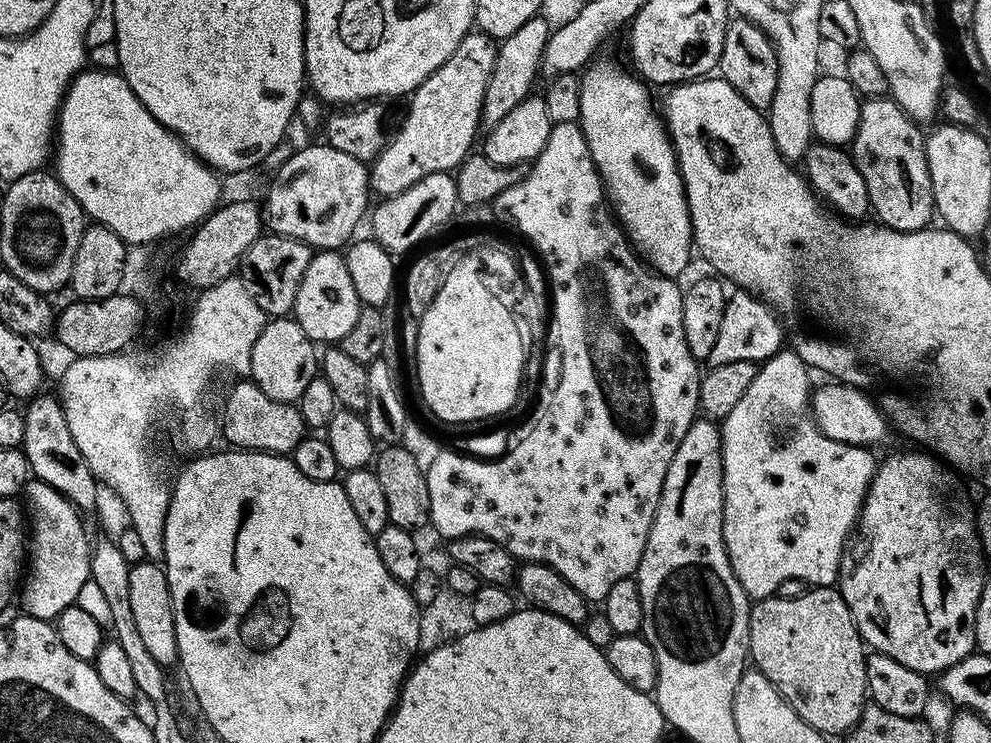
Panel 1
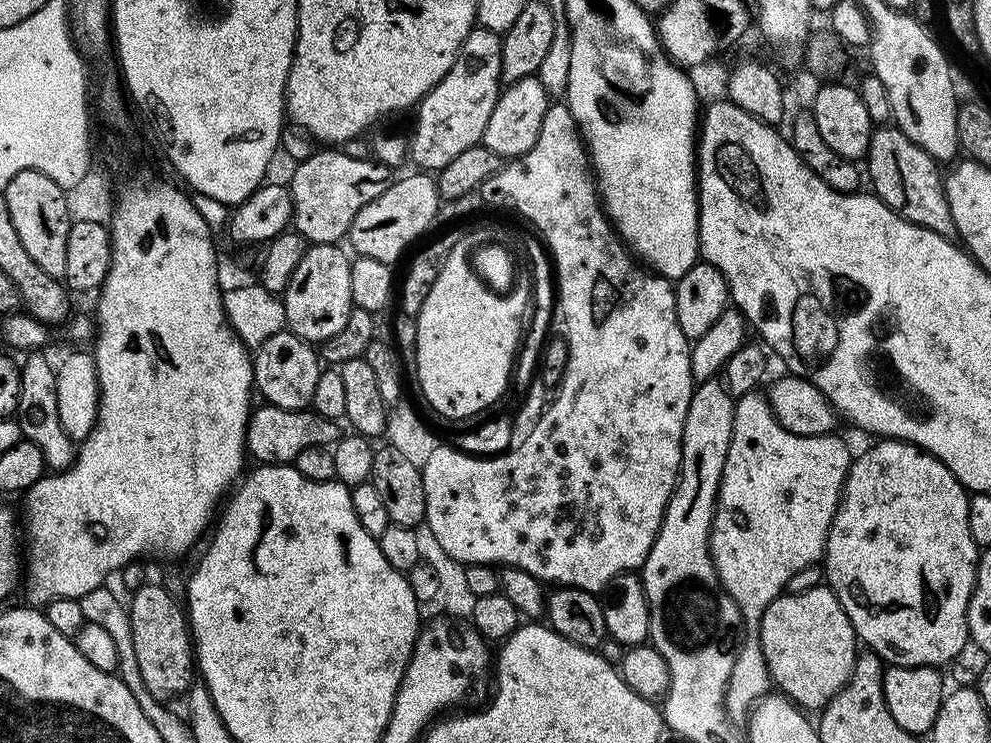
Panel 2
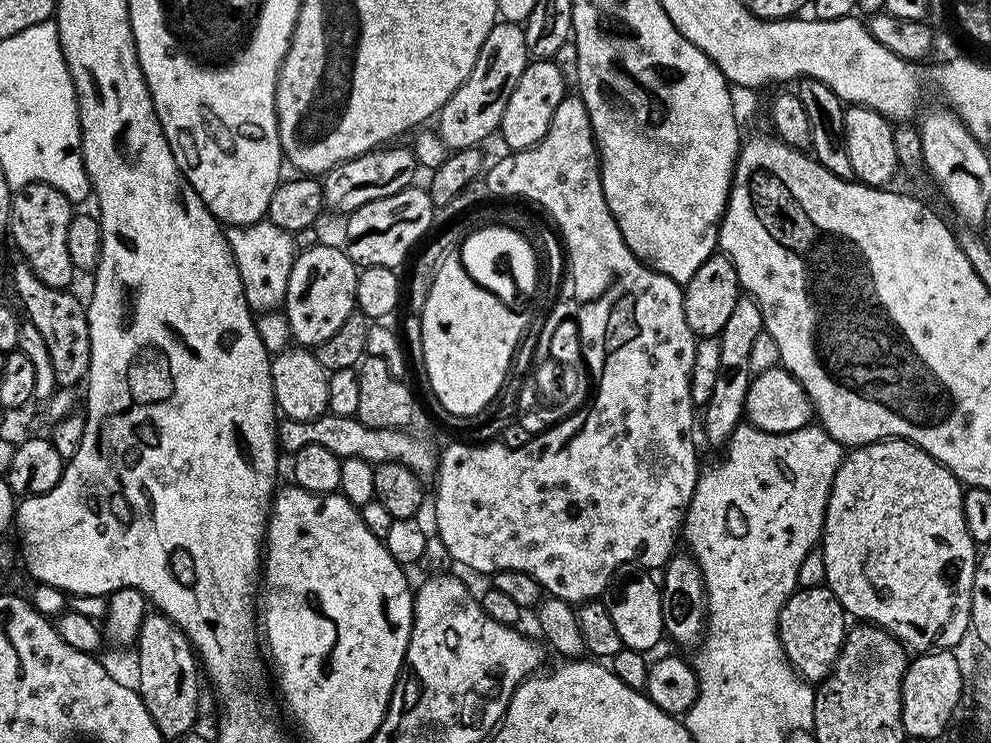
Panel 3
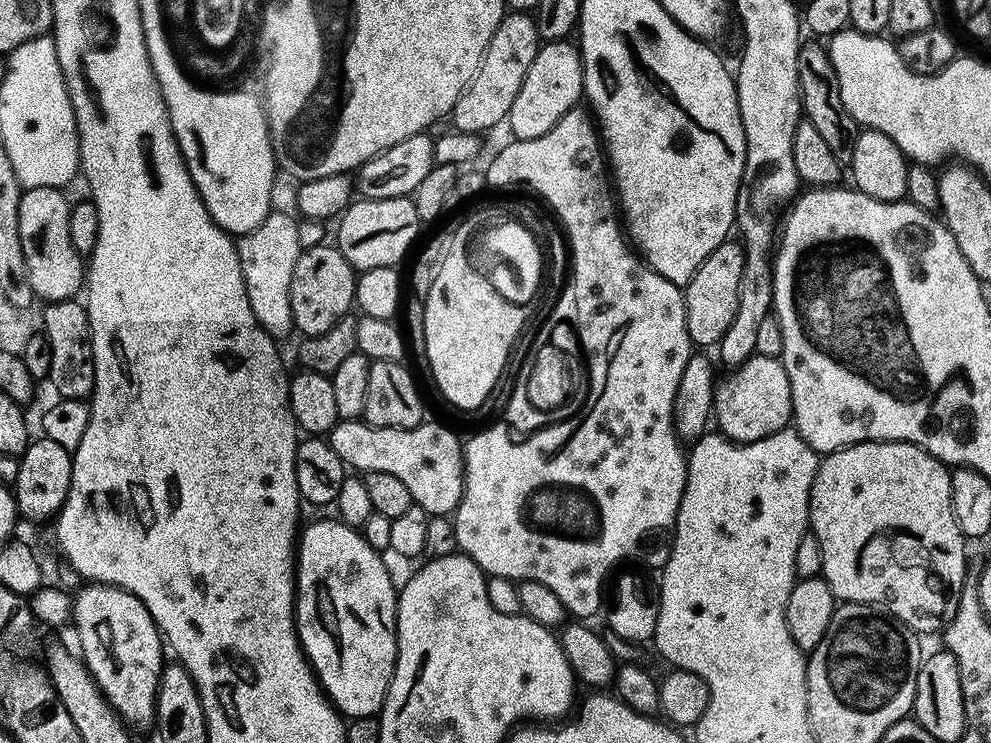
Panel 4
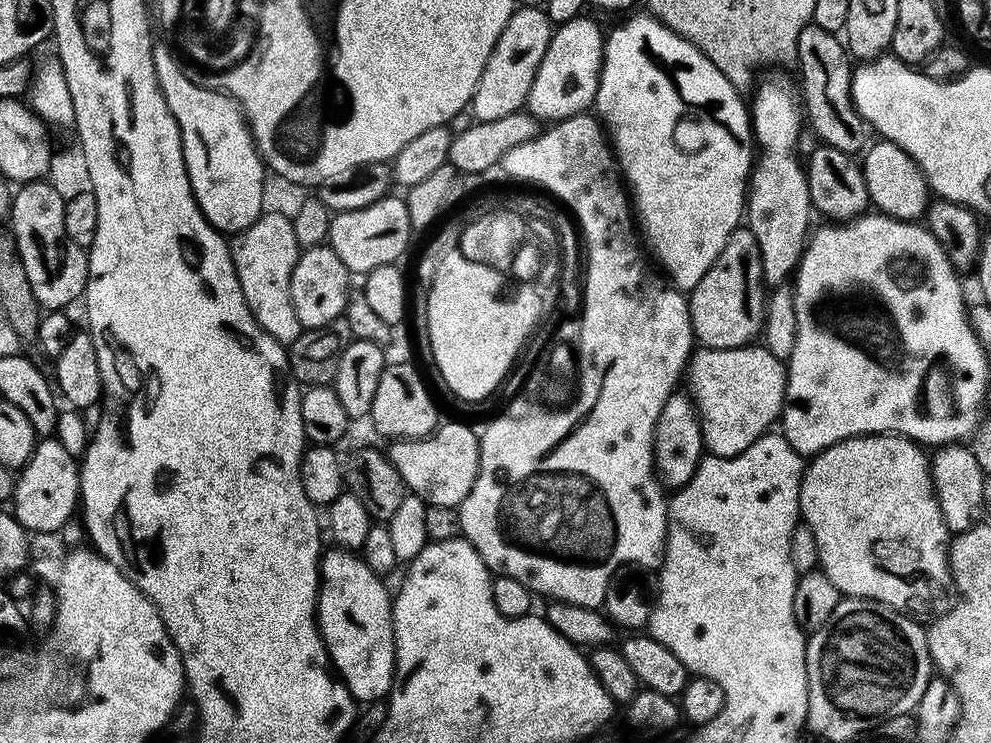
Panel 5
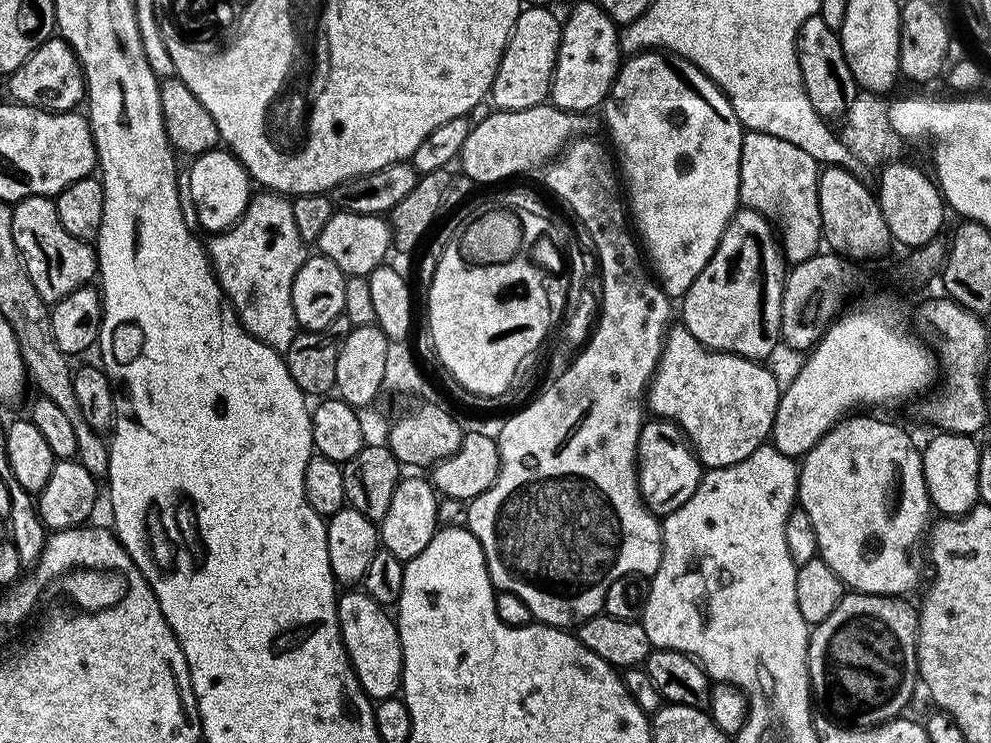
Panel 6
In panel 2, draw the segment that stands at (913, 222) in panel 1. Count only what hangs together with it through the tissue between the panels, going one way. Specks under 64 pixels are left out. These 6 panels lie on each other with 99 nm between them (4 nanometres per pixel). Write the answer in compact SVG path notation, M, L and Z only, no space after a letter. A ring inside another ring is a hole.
M895 126L880 128L882 127L873 131L869 140L869 151L875 158L872 176L876 194L902 218L914 222L915 225L934 230L940 237L952 240L954 233L948 229L952 215L941 173L938 174L937 161L899 128Z

